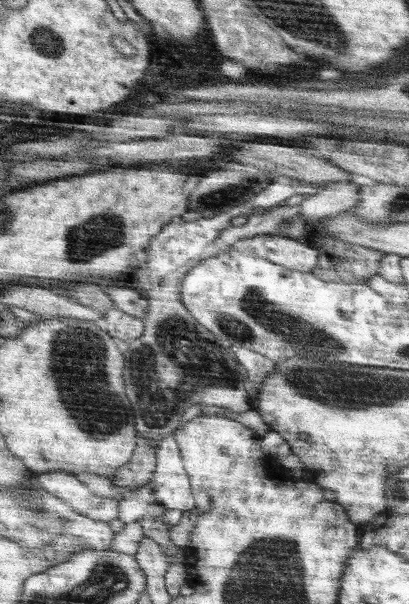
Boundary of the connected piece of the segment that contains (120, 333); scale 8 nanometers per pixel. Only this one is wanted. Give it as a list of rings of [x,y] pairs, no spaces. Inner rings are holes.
[[[114,306],[106,310],[103,318],[100,318],[96,323],[98,323],[99,327],[106,327],[110,336],[115,339],[131,341],[142,336],[145,329],[145,316],[144,320],[142,320],[127,315],[123,310]]]

